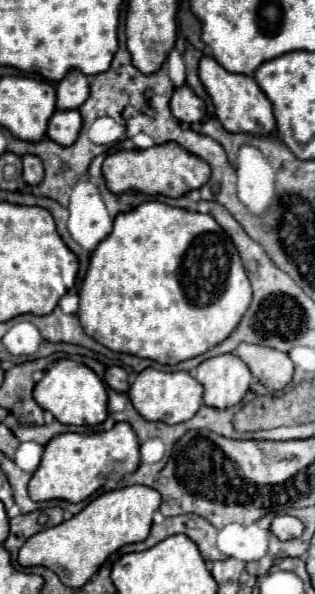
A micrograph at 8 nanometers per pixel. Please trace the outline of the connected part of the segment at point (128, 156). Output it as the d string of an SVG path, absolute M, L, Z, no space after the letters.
M176 143L154 145L144 151L118 151L104 159L102 173L106 179L106 187L114 193L146 193L146 195L166 195L166 197L182 197L192 189L200 189L210 179L210 167L202 159L182 151Z

